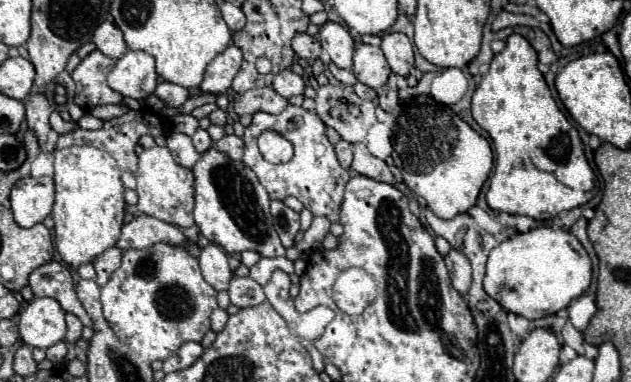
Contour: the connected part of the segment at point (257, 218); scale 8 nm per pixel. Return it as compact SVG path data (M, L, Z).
M210 147L208 151L204 151L200 155L192 173L194 173L194 221L210 243L224 247L228 253L242 253L242 251L254 249L262 257L284 257L286 255L286 249L282 247L282 243L272 227L270 197L248 165L244 165L242 161L234 161L226 153Z

